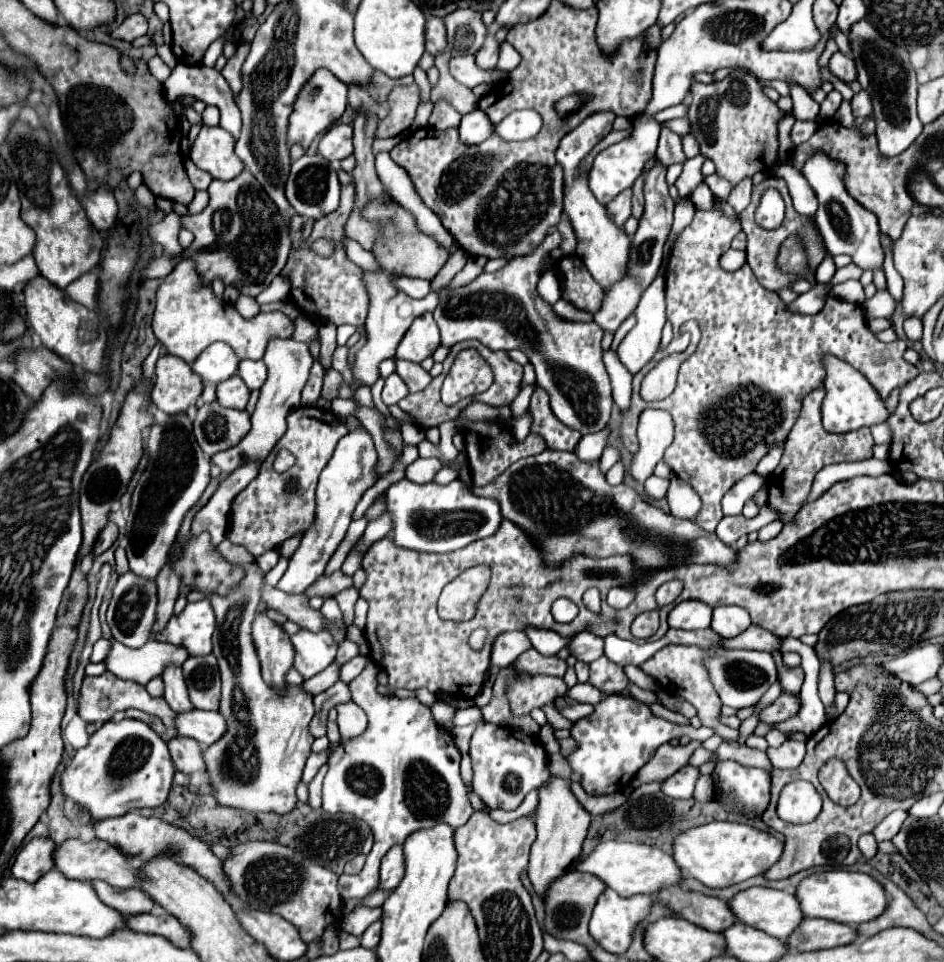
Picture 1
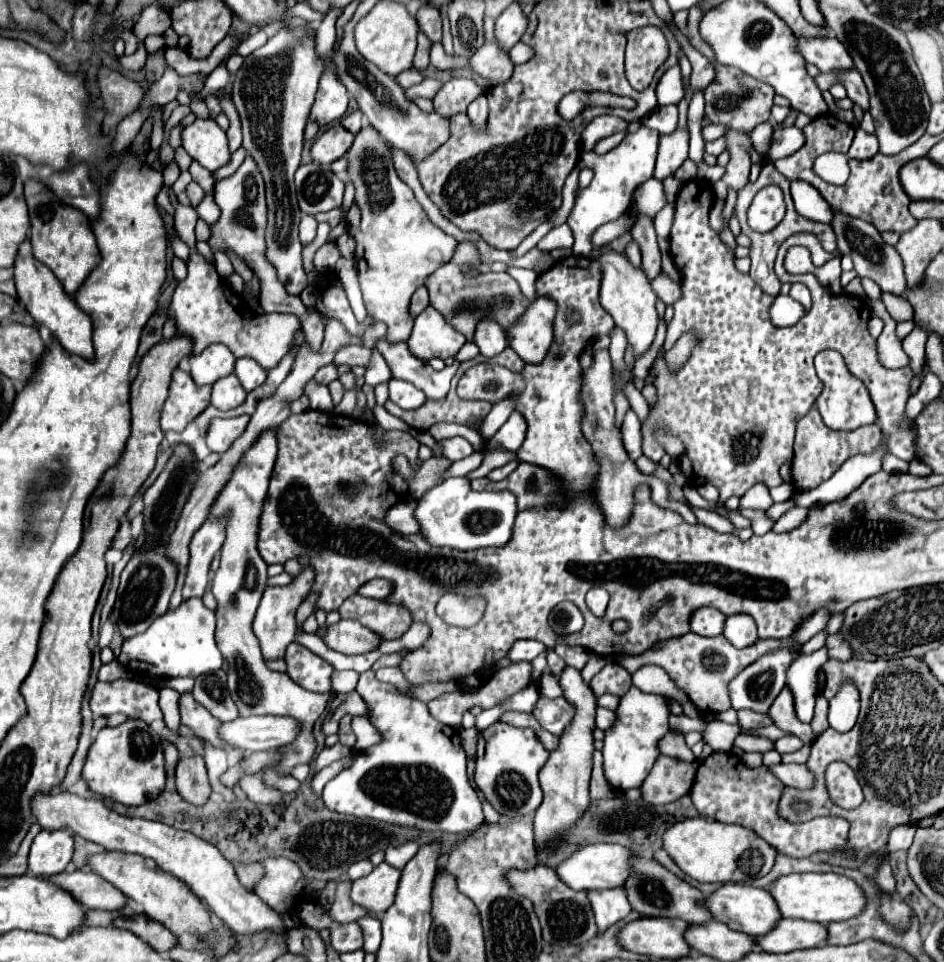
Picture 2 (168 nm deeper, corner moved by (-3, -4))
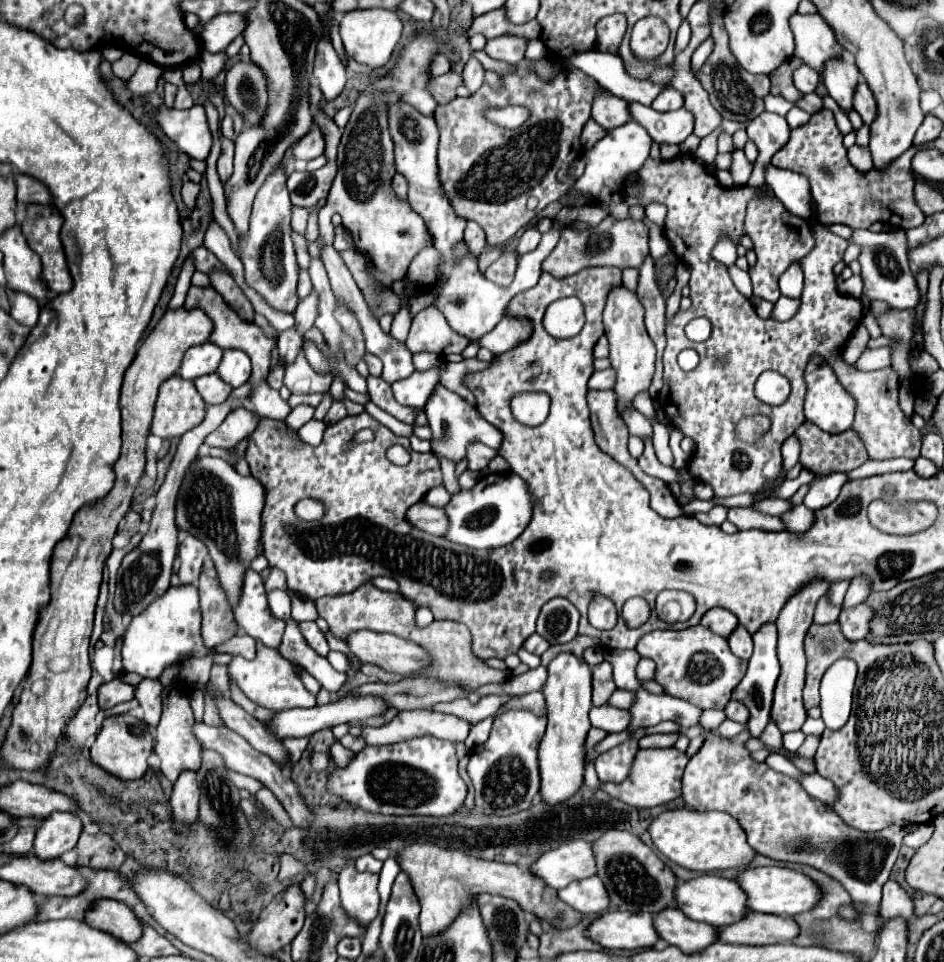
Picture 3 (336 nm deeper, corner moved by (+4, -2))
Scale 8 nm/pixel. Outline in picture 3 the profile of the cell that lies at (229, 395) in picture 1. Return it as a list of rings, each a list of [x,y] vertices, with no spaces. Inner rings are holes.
[[[217,372],[201,376],[201,378],[193,380],[193,384],[197,386],[197,390],[203,396],[205,404],[221,404],[229,398],[229,394],[233,390],[229,384],[225,384],[221,380],[221,376],[217,376]]]

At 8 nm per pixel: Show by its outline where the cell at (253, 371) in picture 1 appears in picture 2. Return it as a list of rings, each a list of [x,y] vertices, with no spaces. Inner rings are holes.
[[[240,358],[240,360],[236,360],[234,374],[238,376],[244,390],[252,392],[256,386],[260,386],[260,382],[264,382],[266,370],[260,364],[256,364],[252,358]]]

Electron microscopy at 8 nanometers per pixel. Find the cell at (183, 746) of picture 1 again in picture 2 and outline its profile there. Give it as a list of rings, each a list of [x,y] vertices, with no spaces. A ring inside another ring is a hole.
[[[202,756],[180,758],[176,766],[176,790],[186,802],[194,806],[202,806],[208,802],[212,788]]]

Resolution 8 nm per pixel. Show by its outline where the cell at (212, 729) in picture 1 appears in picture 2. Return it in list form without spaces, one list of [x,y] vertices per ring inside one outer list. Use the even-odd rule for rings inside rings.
[[[248,716],[222,724],[220,736],[232,746],[256,752],[292,744],[300,734],[300,728],[300,722],[292,716]]]

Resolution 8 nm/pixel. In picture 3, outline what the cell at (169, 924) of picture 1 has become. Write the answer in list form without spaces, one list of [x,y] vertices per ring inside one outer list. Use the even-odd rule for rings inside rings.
[[[99,900],[87,912],[85,922],[97,930],[103,930],[121,938],[127,944],[133,944],[133,940],[139,940],[143,932],[143,926],[135,918],[135,914],[125,904],[115,900]]]

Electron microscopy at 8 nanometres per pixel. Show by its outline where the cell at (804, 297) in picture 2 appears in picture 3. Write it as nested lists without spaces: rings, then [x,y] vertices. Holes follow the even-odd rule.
[[[781,296],[781,298],[775,302],[773,318],[775,318],[775,320],[789,320],[791,316],[797,314],[797,308],[799,308],[799,306],[801,306],[801,300],[799,300],[799,298]]]

